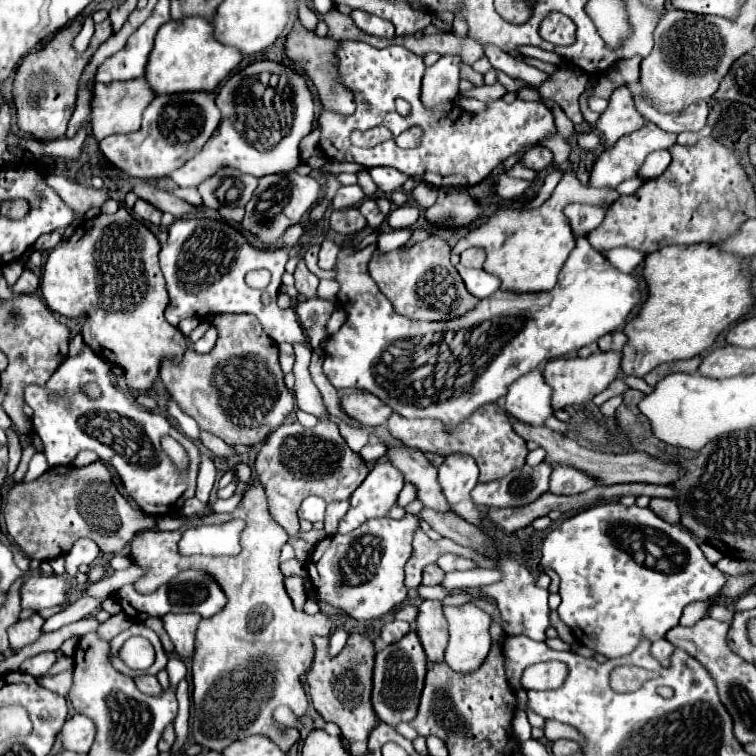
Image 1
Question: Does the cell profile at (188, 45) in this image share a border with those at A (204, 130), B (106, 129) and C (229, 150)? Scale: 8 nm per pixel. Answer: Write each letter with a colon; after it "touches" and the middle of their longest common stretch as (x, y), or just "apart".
A: touches (186, 91)
B: touches (150, 85)
C: touches (221, 83)

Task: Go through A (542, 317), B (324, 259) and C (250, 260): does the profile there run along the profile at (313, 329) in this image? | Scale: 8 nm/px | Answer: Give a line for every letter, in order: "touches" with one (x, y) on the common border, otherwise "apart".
A: touches (326, 342)
B: apart
C: touches (301, 327)

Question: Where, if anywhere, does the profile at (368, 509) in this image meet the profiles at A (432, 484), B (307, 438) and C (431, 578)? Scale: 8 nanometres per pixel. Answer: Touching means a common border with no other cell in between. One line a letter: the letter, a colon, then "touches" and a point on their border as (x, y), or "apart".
A: touches (396, 467)
B: touches (360, 482)
C: apart

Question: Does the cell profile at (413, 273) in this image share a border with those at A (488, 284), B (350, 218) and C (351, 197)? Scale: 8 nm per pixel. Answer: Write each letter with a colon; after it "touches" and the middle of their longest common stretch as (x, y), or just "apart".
A: touches (465, 284)
B: apart
C: apart

